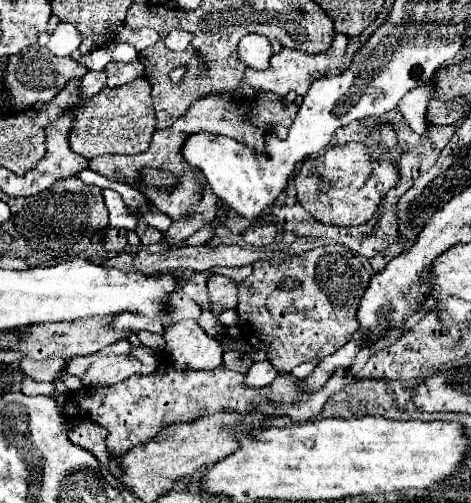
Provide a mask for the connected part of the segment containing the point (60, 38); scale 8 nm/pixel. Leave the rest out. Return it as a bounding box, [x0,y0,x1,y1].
[48,22,82,56]

